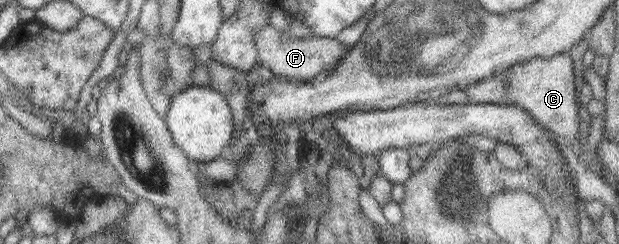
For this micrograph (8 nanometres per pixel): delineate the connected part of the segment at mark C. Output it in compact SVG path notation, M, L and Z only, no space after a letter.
M567 52L551 57L531 57L509 69L505 74L505 99L507 104L515 105L525 111L541 128L549 131L553 137L565 144L580 143L576 139L579 129L577 116L578 95L575 84L572 61Z

